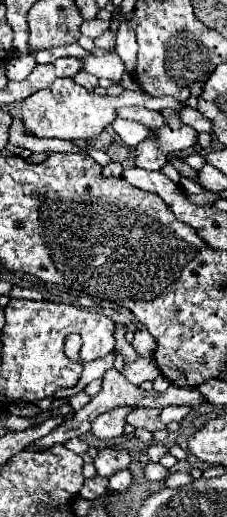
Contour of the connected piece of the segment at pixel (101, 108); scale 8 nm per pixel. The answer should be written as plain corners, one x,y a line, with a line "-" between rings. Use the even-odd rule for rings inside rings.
60,78
54,82
54,86
40,90
22,102
22,120
24,120
26,130
30,130
32,134
42,136
42,138
92,140
92,138
98,138
100,132
108,124
112,124
118,108
129,106
146,106
152,110
164,110
164,108
178,110
180,102
176,102
170,96
154,98
154,96
148,96
146,92
140,94
140,92
132,92
132,90
126,90
122,96
110,98
110,102
108,102
108,96
98,96
98,94
86,90
84,86
78,86
72,78

